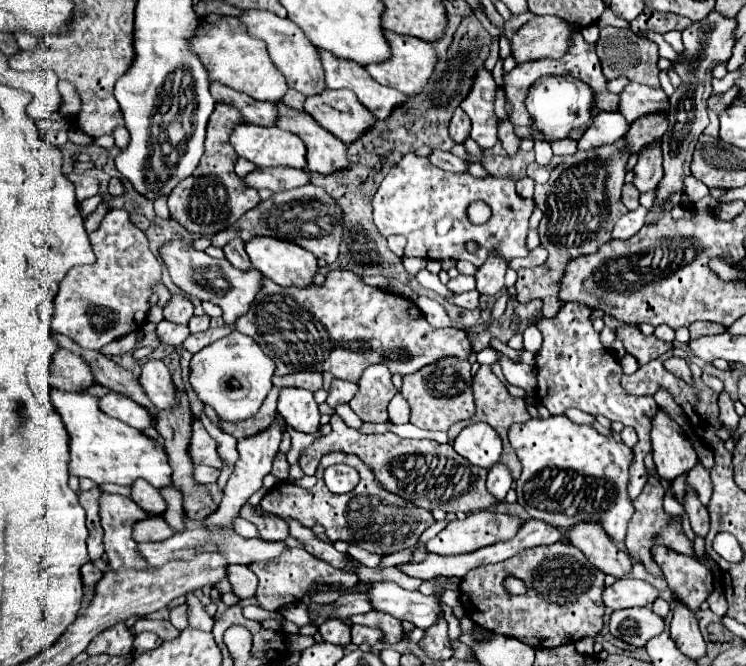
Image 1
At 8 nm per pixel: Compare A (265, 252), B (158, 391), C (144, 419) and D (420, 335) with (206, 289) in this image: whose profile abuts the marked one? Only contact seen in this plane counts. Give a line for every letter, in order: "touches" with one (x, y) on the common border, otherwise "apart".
A: touches (258, 271)
B: apart
C: apart
D: touches (250, 302)

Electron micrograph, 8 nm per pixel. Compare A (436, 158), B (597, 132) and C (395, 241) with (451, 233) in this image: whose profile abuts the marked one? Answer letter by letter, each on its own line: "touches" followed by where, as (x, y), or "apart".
A: touches (445, 169)
B: apart
C: touches (402, 236)

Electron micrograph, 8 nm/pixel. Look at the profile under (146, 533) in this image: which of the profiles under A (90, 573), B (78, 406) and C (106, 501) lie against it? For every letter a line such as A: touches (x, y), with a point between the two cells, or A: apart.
A: apart
B: touches (154, 515)
C: touches (132, 529)

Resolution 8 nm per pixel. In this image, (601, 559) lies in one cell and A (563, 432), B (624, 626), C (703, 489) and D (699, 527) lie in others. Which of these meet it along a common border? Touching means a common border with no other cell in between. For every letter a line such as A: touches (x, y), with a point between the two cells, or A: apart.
A: touches (600, 525)
B: apart
C: apart
D: apart

